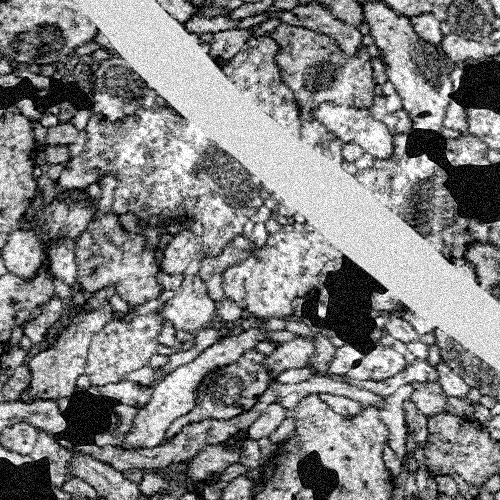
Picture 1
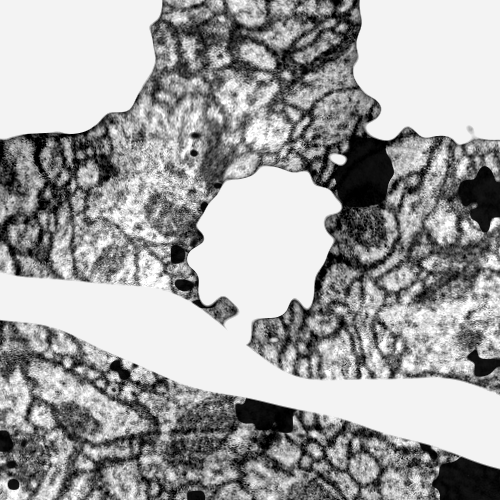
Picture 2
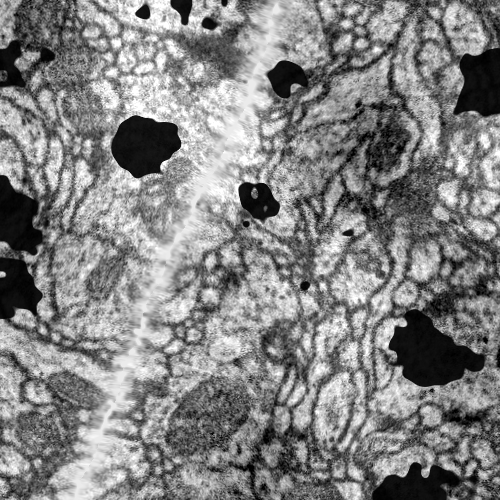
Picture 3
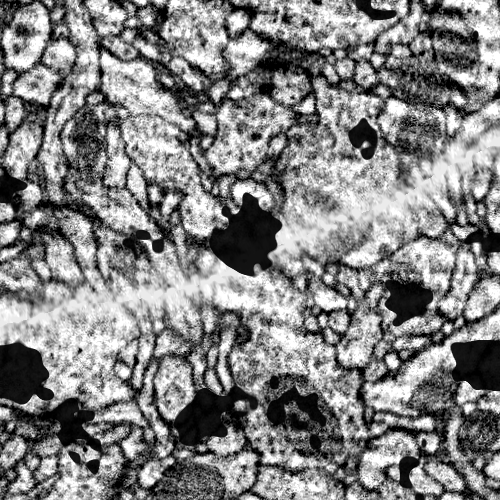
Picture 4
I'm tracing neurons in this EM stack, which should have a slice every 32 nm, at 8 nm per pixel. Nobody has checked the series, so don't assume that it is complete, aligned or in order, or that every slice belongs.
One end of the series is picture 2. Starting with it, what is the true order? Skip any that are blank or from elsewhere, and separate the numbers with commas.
2, 1, 4, 3

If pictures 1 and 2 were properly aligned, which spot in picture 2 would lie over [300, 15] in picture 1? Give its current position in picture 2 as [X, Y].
[61, 240]

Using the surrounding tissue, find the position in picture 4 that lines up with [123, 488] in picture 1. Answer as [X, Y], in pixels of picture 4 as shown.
[20, 161]

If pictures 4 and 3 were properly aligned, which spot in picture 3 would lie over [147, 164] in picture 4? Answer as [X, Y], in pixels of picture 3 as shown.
[323, 171]

